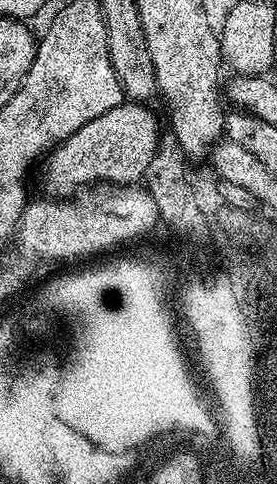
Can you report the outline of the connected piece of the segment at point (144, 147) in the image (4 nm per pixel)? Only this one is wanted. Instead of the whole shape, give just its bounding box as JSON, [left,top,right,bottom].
[41,101,163,200]

